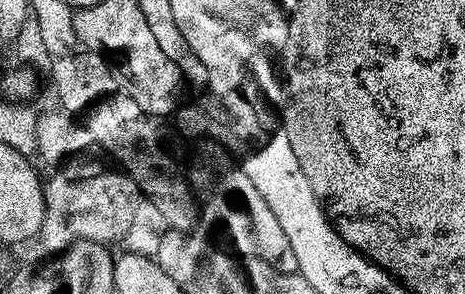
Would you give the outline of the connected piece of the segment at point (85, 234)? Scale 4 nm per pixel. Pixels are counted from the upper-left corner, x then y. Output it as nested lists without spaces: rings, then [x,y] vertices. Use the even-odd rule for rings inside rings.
[[[81,159],[57,167],[62,169],[55,170],[44,182],[45,210],[39,242],[45,255],[62,253],[77,241],[120,242],[133,221],[135,201],[129,198],[126,178],[116,168],[108,169],[97,161],[77,160]]]

